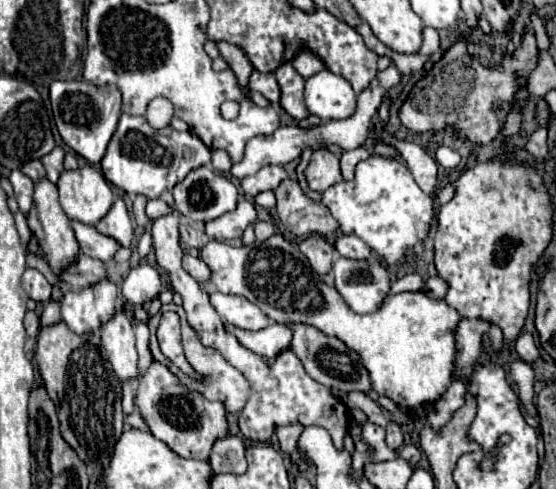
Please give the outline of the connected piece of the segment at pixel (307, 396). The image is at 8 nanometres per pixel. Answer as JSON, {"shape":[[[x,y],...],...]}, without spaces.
{"shape":[[[169,200],[169,206],[171,206],[171,212],[167,216],[159,216],[153,222],[155,262],[157,262],[157,266],[161,266],[163,270],[169,272],[171,286],[177,294],[181,294],[183,308],[187,312],[187,320],[193,326],[193,330],[201,336],[201,342],[205,346],[211,346],[211,348],[219,350],[223,354],[223,358],[229,364],[233,364],[239,372],[243,372],[243,376],[251,384],[251,396],[249,396],[249,400],[247,400],[247,404],[245,404],[245,408],[241,410],[241,416],[239,416],[241,434],[249,440],[255,440],[255,442],[267,442],[273,436],[277,426],[287,426],[287,424],[301,422],[303,426],[313,426],[315,424],[315,426],[325,428],[331,434],[335,446],[343,448],[343,436],[349,432],[349,422],[351,422],[349,414],[347,414],[347,406],[343,402],[335,400],[327,386],[315,382],[305,372],[301,360],[291,350],[281,352],[275,358],[275,362],[269,364],[261,356],[257,356],[255,352],[243,348],[223,328],[223,322],[221,322],[219,314],[215,312],[215,308],[209,302],[209,294],[181,266],[183,250],[179,246],[179,212],[175,210],[171,200]]]}

